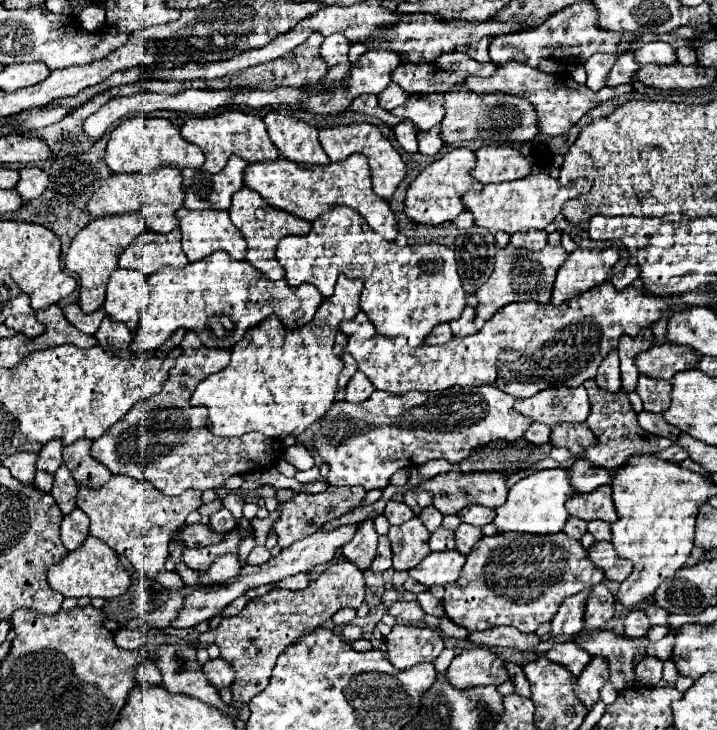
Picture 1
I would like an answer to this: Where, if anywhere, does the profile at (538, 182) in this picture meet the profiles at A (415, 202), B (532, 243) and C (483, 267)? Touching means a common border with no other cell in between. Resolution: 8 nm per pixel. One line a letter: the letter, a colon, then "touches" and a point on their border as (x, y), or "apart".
A: touches (462, 200)
B: touches (527, 229)
C: touches (484, 228)

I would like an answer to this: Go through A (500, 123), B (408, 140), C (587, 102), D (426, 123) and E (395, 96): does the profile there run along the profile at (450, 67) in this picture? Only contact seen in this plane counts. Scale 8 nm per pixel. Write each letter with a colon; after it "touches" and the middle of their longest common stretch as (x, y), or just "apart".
A: touches (454, 88)
B: apart
C: touches (481, 76)
D: touches (426, 93)
E: touches (400, 87)

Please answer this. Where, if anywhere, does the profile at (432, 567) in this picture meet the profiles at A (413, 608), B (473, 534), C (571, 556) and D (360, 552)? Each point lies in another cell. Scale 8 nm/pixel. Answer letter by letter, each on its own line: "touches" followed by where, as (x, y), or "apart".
A: apart
B: touches (460, 552)
C: touches (459, 573)
D: apart

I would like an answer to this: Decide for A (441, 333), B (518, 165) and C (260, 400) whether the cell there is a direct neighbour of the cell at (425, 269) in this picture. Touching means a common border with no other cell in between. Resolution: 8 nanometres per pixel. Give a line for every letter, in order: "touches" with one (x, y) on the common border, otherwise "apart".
A: touches (434, 328)
B: apart
C: touches (349, 278)

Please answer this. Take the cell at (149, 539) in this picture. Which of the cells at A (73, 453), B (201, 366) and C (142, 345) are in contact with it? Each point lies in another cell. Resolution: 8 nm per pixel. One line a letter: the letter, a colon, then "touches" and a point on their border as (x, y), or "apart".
A: touches (97, 487)
B: touches (155, 487)
C: apart

